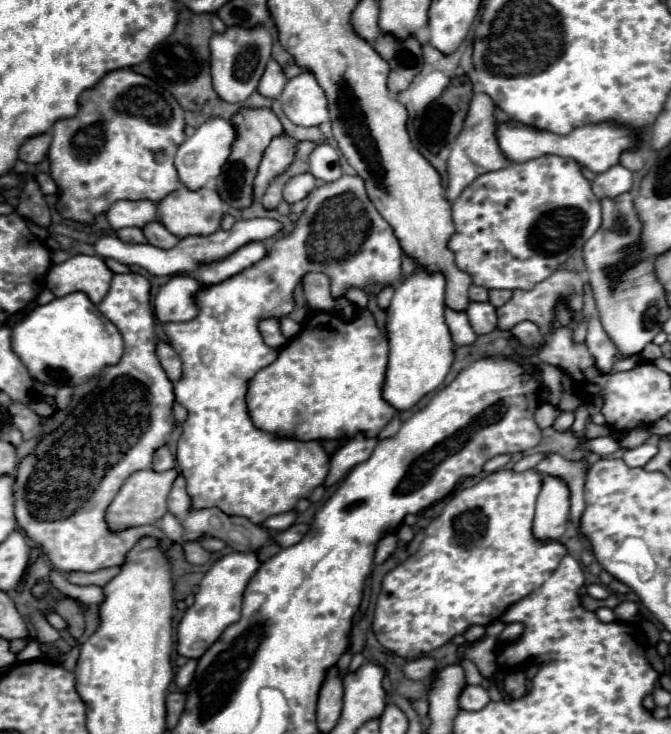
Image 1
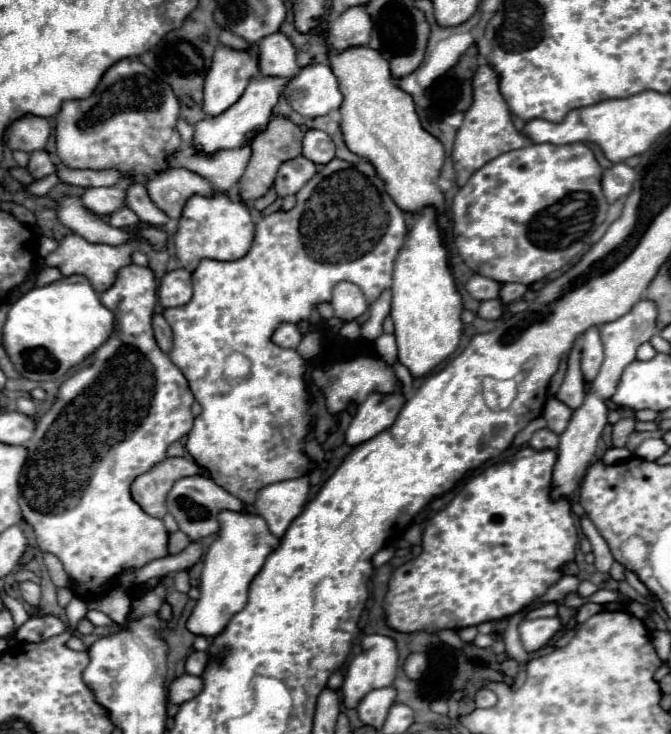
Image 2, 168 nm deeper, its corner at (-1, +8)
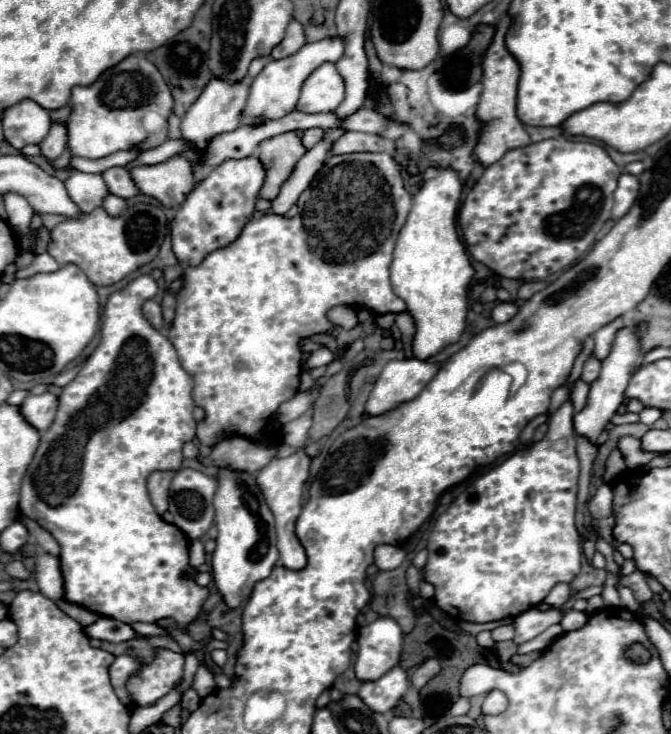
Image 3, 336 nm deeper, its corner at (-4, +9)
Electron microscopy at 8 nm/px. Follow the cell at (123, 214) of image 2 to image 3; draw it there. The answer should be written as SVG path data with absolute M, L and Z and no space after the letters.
M108 195L104 199L104 205L106 213L110 213L110 217L118 217L118 213L124 213L126 211L126 201L122 197L116 197L116 195Z

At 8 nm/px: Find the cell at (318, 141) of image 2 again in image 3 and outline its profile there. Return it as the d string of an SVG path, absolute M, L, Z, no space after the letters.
M306 129L302 135L302 143L306 149L312 149L318 141L322 141L322 137L326 135L324 129Z

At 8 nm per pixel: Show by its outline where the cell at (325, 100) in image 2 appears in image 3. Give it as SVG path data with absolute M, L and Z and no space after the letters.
M324 63L304 81L298 111L304 113L328 113L344 101L344 81L334 63Z

